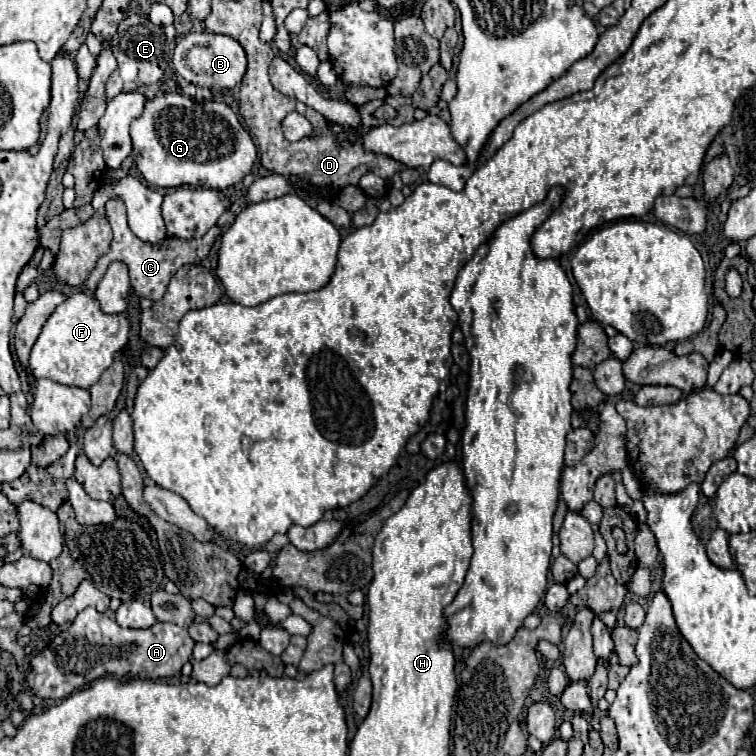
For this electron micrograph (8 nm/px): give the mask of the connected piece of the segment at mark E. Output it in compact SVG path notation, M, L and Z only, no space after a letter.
M130 14L128 18L124 18L118 24L116 34L110 38L110 46L112 46L112 52L118 60L118 68L106 84L106 98L108 100L112 100L120 92L130 92L130 90L136 90L144 84L158 82L162 78L166 66L172 60L172 48L174 48L172 42L166 40L164 30L160 26L152 24L148 20L148 16L144 16L144 14Z

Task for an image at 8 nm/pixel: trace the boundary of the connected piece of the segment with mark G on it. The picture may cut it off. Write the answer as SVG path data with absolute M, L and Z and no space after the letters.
M160 94L148 100L144 114L132 122L130 134L134 142L132 158L140 174L158 188L174 188L186 184L224 190L228 186L242 182L242 178L252 170L252 164L256 160L256 146L228 104L224 102L198 104L186 94Z

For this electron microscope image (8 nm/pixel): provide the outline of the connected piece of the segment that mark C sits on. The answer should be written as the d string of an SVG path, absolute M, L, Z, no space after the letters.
M110 200L106 204L106 216L110 220L110 226L114 230L114 240L112 240L112 246L110 246L110 252L106 256L102 256L96 264L96 268L92 270L90 276L86 280L86 289L90 294L94 294L98 282L102 280L102 276L106 274L108 266L112 262L122 262L128 266L128 274L130 274L130 284L132 284L132 290L140 296L140 298L150 298L150 300L160 300L166 292L166 286L172 278L172 274L184 266L184 264L196 264L200 260L204 260L212 248L212 244L216 242L216 238L220 238L220 232L222 228L220 226L212 226L212 230L206 232L206 236L202 238L194 238L194 240L184 240L184 238L166 238L164 242L158 242L158 244L148 244L148 242L142 242L140 238L136 238L132 234L132 230L128 228L128 222L126 222L126 212L124 212L124 204L120 204L120 200Z

